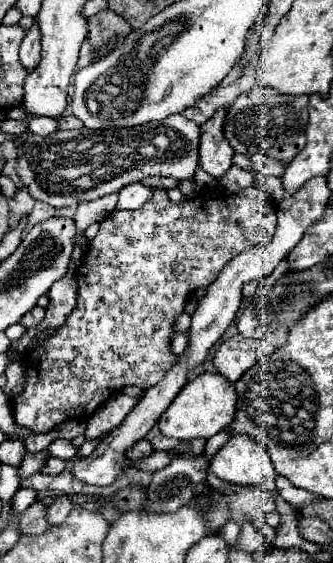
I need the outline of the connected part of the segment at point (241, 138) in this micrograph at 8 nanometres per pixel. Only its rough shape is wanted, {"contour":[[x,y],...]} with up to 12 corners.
{"contour":[[239,94],[223,134],[239,154],[291,162],[309,96]]}

